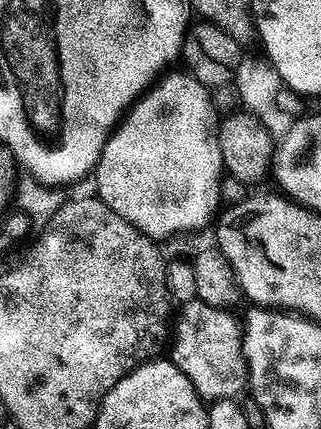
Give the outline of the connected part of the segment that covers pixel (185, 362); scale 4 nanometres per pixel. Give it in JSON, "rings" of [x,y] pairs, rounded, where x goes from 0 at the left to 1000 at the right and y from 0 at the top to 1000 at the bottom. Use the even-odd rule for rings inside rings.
{"rings":[[[607,697],[564,711],[542,751],[526,837],[648,937],[735,928],[741,914],[769,902],[773,841],[760,821],[757,762],[720,732],[695,716]]]}

